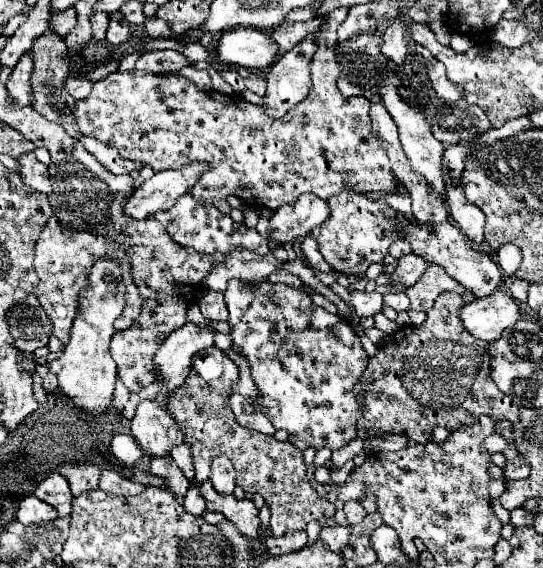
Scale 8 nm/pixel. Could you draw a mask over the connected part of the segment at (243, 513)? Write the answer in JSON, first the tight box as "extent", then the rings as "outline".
{"extent":[202,481,260,539],"outline":[[[210,481],[202,483],[202,495],[206,499],[206,509],[222,513],[228,521],[236,525],[236,529],[250,537],[260,539],[260,517],[252,499],[236,499],[234,495],[220,495],[214,491]]]}

